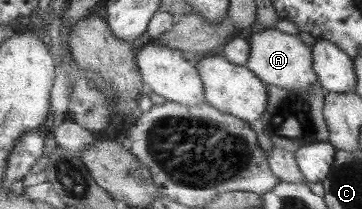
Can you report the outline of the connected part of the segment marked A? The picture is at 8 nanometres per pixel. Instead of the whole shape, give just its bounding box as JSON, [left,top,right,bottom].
[245,29,319,90]

